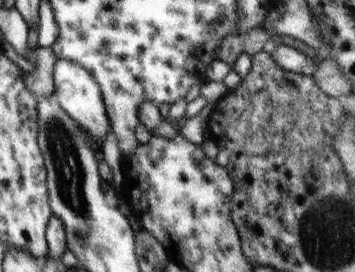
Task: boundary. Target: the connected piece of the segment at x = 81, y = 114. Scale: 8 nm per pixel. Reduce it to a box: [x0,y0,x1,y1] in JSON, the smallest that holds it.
[53,59,109,149]

